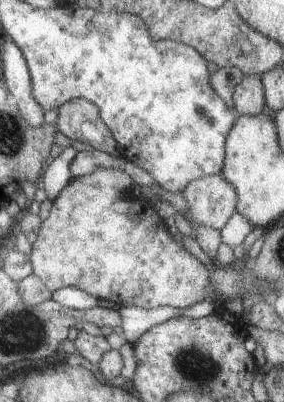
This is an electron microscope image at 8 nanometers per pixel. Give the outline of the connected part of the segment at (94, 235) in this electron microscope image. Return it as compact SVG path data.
M96 169L94 173L76 177L68 183L68 185L60 191L60 195L53 200L49 217L45 221L42 221L42 225L37 232L38 237L32 245L32 253L29 255L29 261L32 265L35 277L38 277L50 292L66 287L76 287L96 297L98 300L104 299L104 301L115 303L117 308L130 305L142 307L142 309L152 309L160 306L187 309L188 307L192 307L192 305L197 305L204 301L212 301L212 303L216 303L219 307L222 307L224 302L218 301L216 291L212 289L210 271L208 271L198 259L192 259L192 255L190 255L184 247L180 247L182 244L179 241L176 243L176 240L172 239L172 235L166 231L166 227L162 227L162 217L154 211L154 207L150 205L149 200L144 199L142 196L135 196L134 199L130 197L130 189L132 189L132 187L134 187L134 185L132 185L132 179L128 177L128 173L124 173L124 171L120 171L120 169Z

